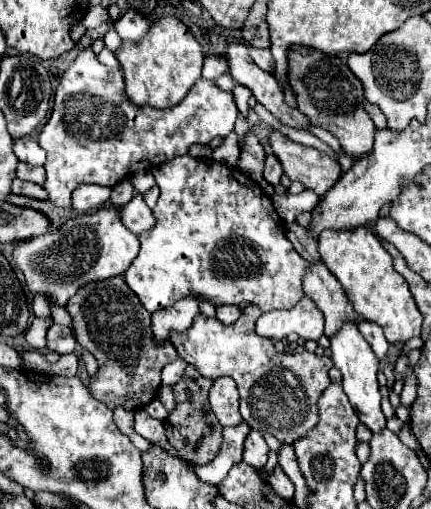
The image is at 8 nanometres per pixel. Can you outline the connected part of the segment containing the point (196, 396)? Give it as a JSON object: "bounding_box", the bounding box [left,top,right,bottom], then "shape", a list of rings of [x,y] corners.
{"bounding_box":[163,366,223,466],"shape":[[[187,366],[181,382],[173,386],[175,408],[169,414],[169,418],[163,422],[165,432],[167,432],[167,440],[177,448],[179,456],[191,464],[197,464],[197,466],[211,462],[215,458],[215,454],[219,454],[219,446],[223,444],[221,424],[215,418],[215,414],[211,412],[211,406],[207,400],[211,384],[213,384],[213,380],[203,378],[193,366]]]}

